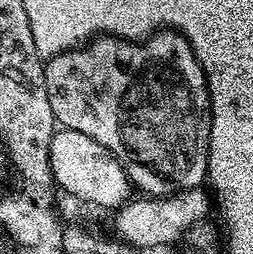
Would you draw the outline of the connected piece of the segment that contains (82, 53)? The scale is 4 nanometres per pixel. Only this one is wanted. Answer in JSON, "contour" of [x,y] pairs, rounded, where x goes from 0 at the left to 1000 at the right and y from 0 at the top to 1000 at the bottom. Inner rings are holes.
{"contour":[[[636,114],[597,146],[549,161],[494,161],[482,146],[435,146],[399,138],[368,146],[360,161],[296,189],[237,209],[225,224],[186,228],[174,260],[174,307],[182,311],[182,374],[198,374],[198,437],[213,437],[225,496],[316,516],[348,531],[356,547],[387,563],[435,598],[502,669],[518,724],[557,744],[557,764],[589,776],[680,776],[696,760],[727,760],[743,744],[787,744],[810,724],[822,689],[822,551],[830,547],[830,500],[838,496],[838,382],[822,366],[822,315],[806,307],[798,264],[751,185],[751,169],[727,150],[727,134],[688,114]]]}

